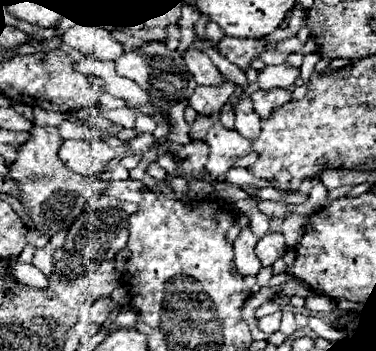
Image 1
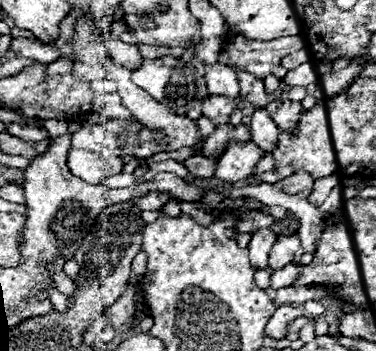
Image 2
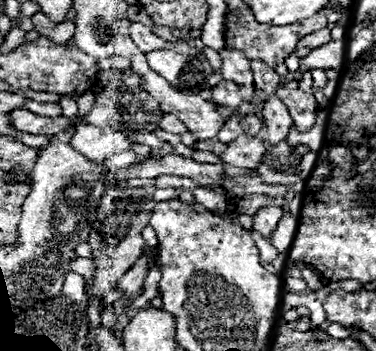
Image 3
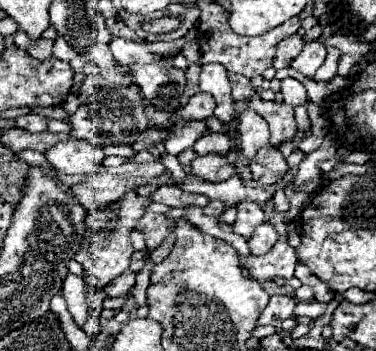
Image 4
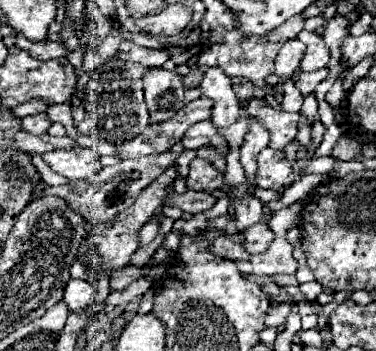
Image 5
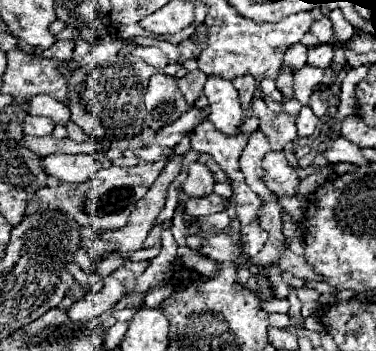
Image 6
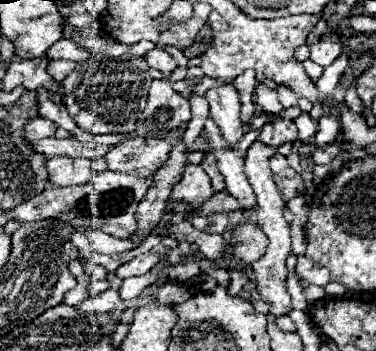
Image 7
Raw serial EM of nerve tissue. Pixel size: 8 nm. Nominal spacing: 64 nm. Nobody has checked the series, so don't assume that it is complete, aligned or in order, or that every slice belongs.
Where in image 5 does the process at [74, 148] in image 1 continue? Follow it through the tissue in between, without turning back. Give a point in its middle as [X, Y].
[79, 164]

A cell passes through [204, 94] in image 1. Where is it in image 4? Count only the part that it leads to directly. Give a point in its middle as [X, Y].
[201, 106]

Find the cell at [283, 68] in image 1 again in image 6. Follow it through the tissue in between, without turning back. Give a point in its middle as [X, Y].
[321, 56]

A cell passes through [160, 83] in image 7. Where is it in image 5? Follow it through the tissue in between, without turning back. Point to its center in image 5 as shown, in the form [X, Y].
[164, 90]

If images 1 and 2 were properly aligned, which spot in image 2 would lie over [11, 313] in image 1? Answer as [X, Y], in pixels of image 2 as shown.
[22, 323]

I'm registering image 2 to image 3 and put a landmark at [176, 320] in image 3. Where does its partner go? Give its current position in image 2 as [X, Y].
[168, 342]

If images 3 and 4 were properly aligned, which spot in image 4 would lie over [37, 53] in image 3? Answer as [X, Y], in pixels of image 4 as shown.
[16, 68]

